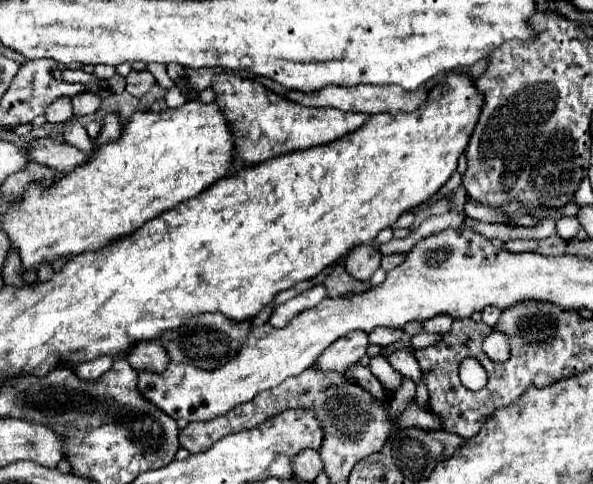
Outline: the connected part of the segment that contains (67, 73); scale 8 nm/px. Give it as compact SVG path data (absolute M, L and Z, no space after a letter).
M82 68L77 70L64 69L62 71L63 80L69 83L82 83L84 85L100 85L101 80L94 74L85 72Z

